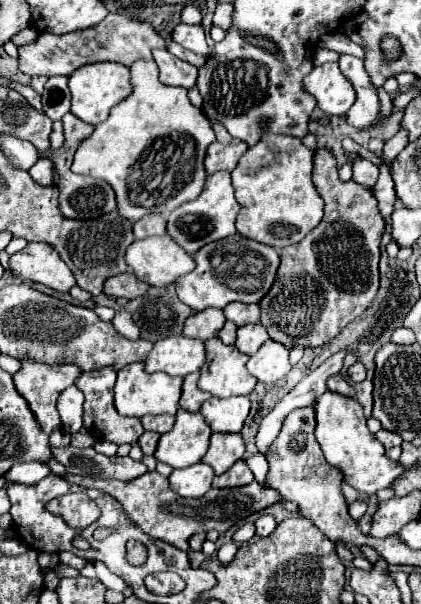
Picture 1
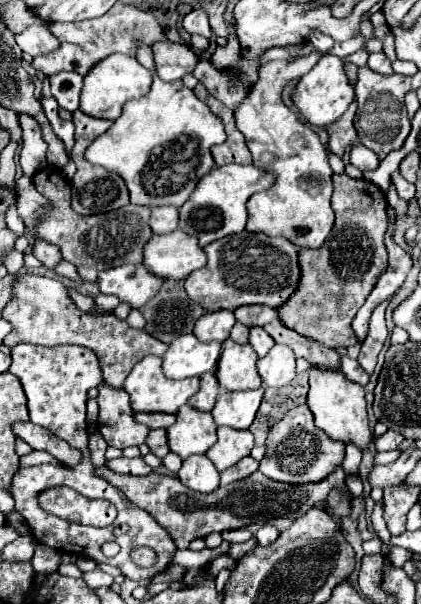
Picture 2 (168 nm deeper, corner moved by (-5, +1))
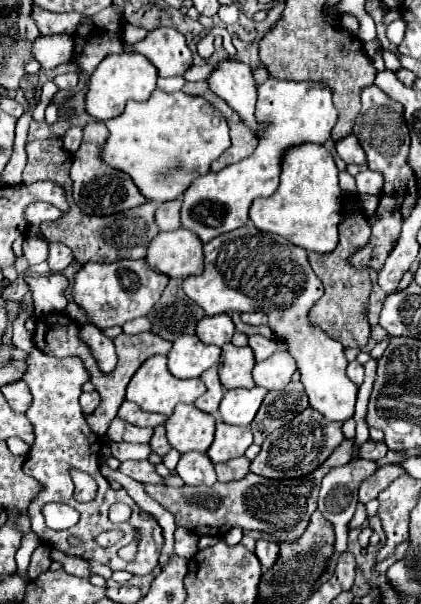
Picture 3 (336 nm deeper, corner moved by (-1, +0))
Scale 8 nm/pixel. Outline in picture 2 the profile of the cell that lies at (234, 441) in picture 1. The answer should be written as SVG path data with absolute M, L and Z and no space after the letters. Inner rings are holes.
M219 428L219 440L207 450L207 458L215 464L219 472L237 464L241 458L249 456L253 448L253 434L249 430L235 428Z

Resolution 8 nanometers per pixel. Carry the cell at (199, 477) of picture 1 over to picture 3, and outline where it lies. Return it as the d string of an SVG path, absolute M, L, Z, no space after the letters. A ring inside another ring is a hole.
M183 453L175 471L187 485L213 485L217 481L213 463L205 453Z

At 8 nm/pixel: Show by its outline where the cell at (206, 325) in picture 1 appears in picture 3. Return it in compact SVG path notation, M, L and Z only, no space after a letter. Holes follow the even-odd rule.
M215 315L215 317L203 317L197 327L197 337L207 345L225 345L233 337L233 321L229 315Z

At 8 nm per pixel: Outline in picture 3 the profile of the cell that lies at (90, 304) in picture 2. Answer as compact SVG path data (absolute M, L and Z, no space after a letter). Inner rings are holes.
M55 273L47 277L25 277L27 285L33 291L33 305L35 305L35 315L51 313L51 311L63 311L67 305L67 287L69 281Z

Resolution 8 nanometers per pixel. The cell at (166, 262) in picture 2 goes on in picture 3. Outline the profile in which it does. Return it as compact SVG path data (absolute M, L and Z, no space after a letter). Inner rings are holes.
M183 227L159 233L151 241L145 259L151 269L169 277L185 279L189 275L203 273L203 243L195 233Z

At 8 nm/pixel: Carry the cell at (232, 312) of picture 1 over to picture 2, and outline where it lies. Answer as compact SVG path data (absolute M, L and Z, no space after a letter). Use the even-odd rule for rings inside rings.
M259 304L241 306L233 314L235 314L237 322L241 322L241 324L245 324L249 328L251 326L265 326L265 324L269 324L269 322L273 322L277 318L277 310L275 308L259 306Z

